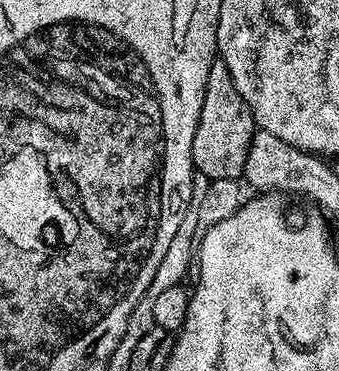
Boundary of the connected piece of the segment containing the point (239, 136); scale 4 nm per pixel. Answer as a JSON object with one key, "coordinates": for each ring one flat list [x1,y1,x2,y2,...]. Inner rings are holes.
{"coordinates":[[216,57,209,69,209,81,205,81,205,97,201,101,197,133,193,133,191,156,195,170,209,180,239,179,256,130,255,118,245,97,241,97,241,93,237,93,237,85,233,85,233,73,229,73,229,65]]}

